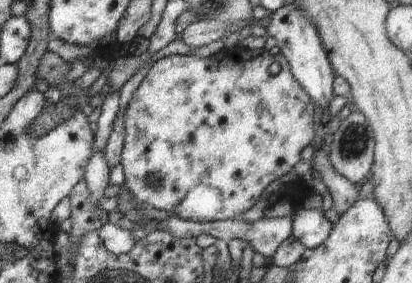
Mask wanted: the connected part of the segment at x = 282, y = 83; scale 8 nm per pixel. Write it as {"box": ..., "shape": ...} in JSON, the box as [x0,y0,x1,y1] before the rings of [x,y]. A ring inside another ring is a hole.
{"box":[120,45,315,222],"shape":[[[238,45],[211,54],[208,57],[193,56],[191,53],[183,55],[165,56],[151,63],[147,75],[138,85],[125,113],[125,139],[120,155],[120,164],[123,168],[124,187],[135,197],[137,202],[155,207],[161,211],[167,211],[171,216],[177,216],[184,220],[194,222],[213,222],[235,219],[235,216],[243,216],[245,211],[253,207],[260,199],[263,191],[273,181],[286,175],[301,159],[301,153],[305,147],[313,145],[315,137],[315,107],[309,94],[291,73],[285,56],[281,53],[271,55],[266,49],[247,49]],[[277,62],[281,70],[272,75],[269,67]]]}

